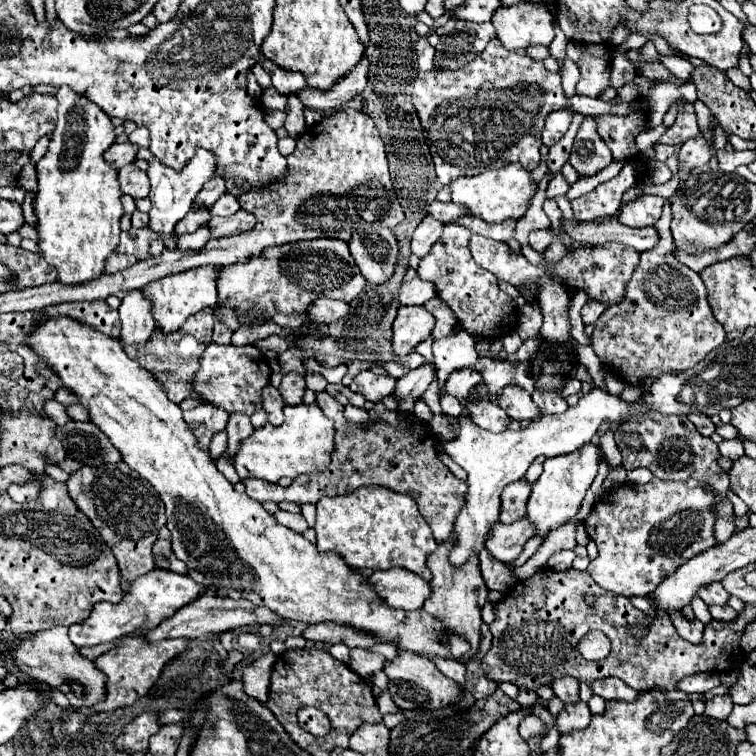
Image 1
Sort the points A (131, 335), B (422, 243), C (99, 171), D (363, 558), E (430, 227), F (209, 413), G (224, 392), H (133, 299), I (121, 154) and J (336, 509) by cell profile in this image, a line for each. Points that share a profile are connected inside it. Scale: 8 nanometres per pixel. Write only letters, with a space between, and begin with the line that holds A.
A H
B E
C
D J
F
G
I

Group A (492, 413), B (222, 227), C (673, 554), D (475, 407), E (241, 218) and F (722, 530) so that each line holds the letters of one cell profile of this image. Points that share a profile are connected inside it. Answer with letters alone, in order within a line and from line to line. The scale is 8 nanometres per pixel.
A D
B E
C
F

